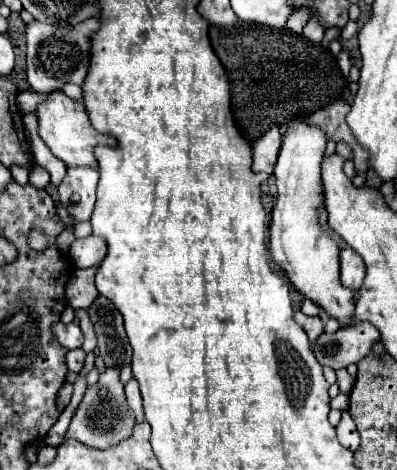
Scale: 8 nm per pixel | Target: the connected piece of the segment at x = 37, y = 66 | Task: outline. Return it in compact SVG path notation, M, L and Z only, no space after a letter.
M33 19L25 25L25 39L27 39L27 81L35 93L51 93L61 89L67 81L81 85L85 81L89 69L89 55L91 43L89 35L99 29L99 19L87 19L73 27L59 27L51 23L41 23Z

